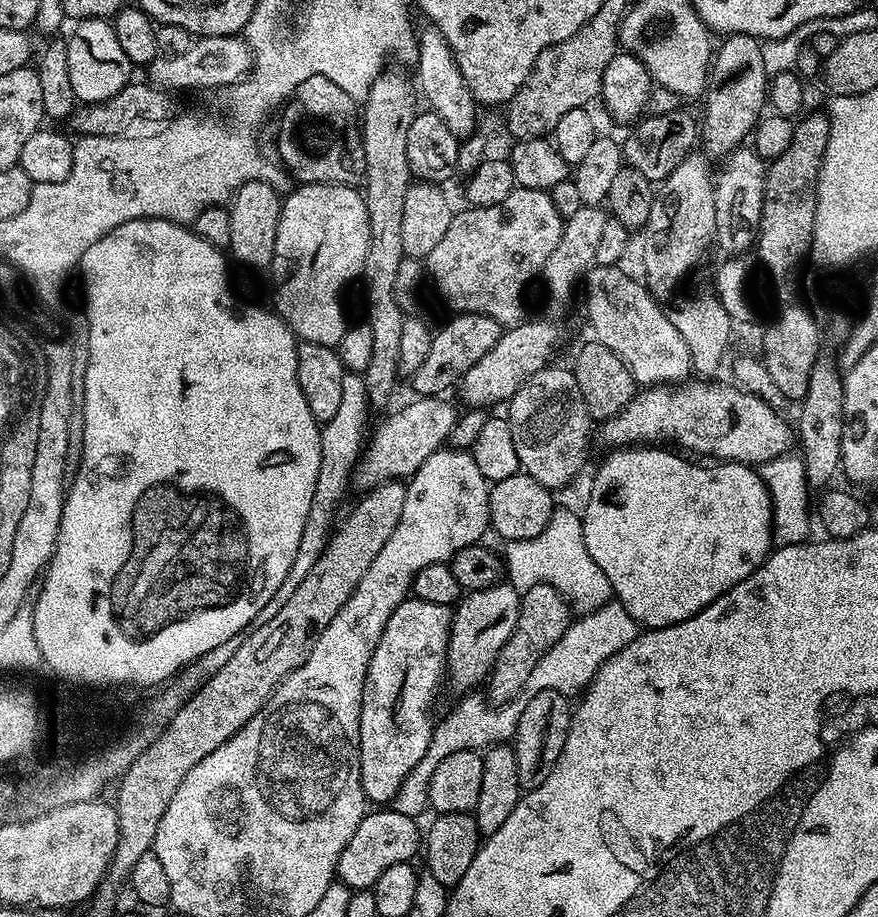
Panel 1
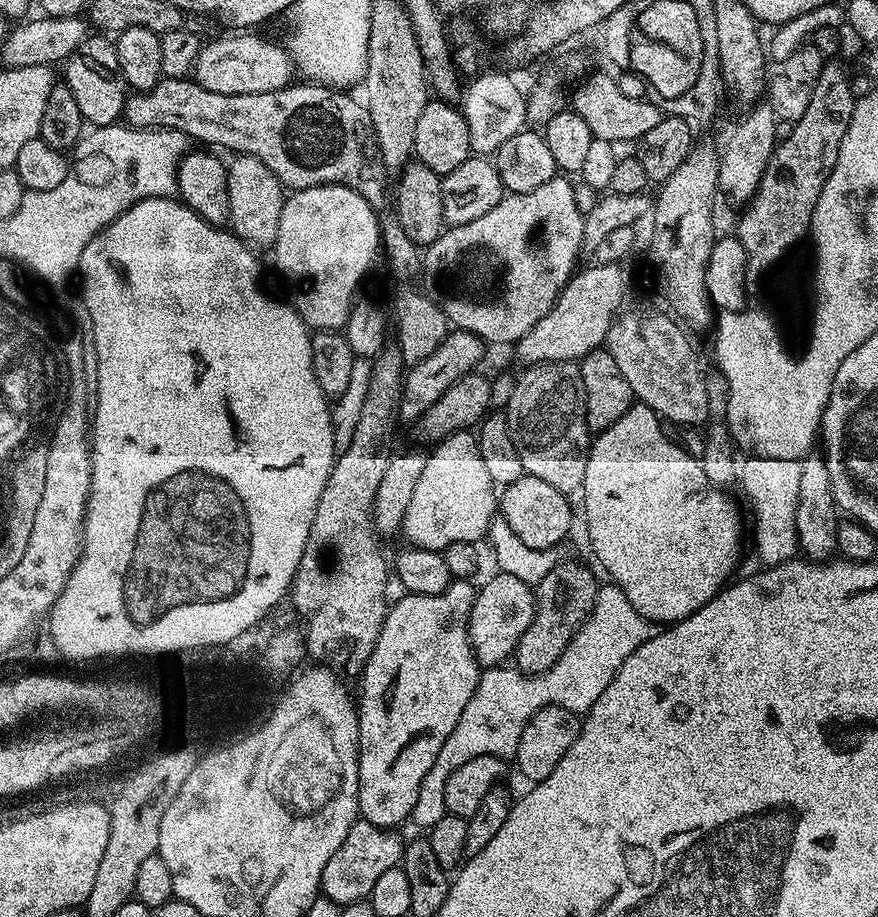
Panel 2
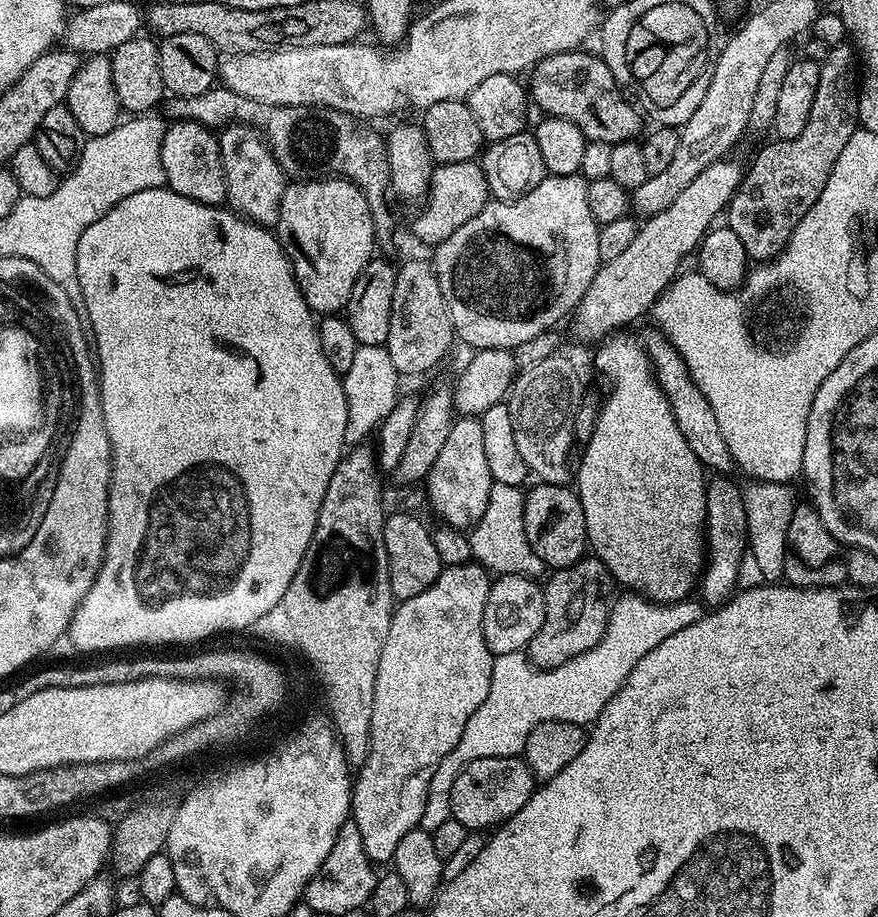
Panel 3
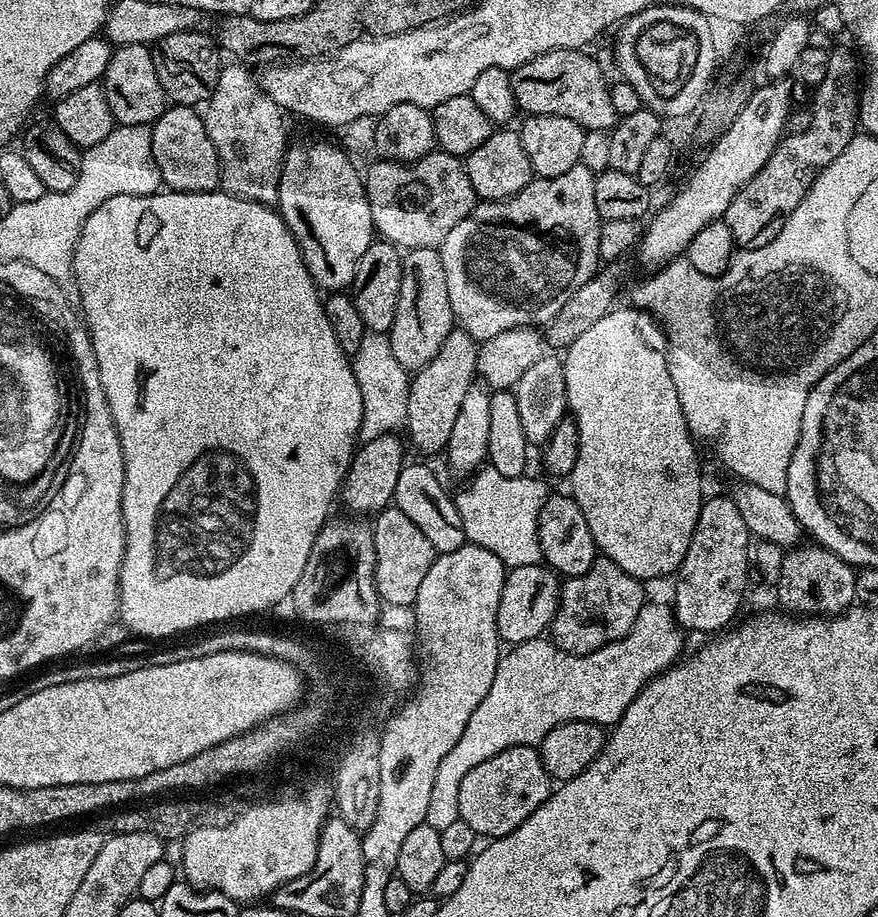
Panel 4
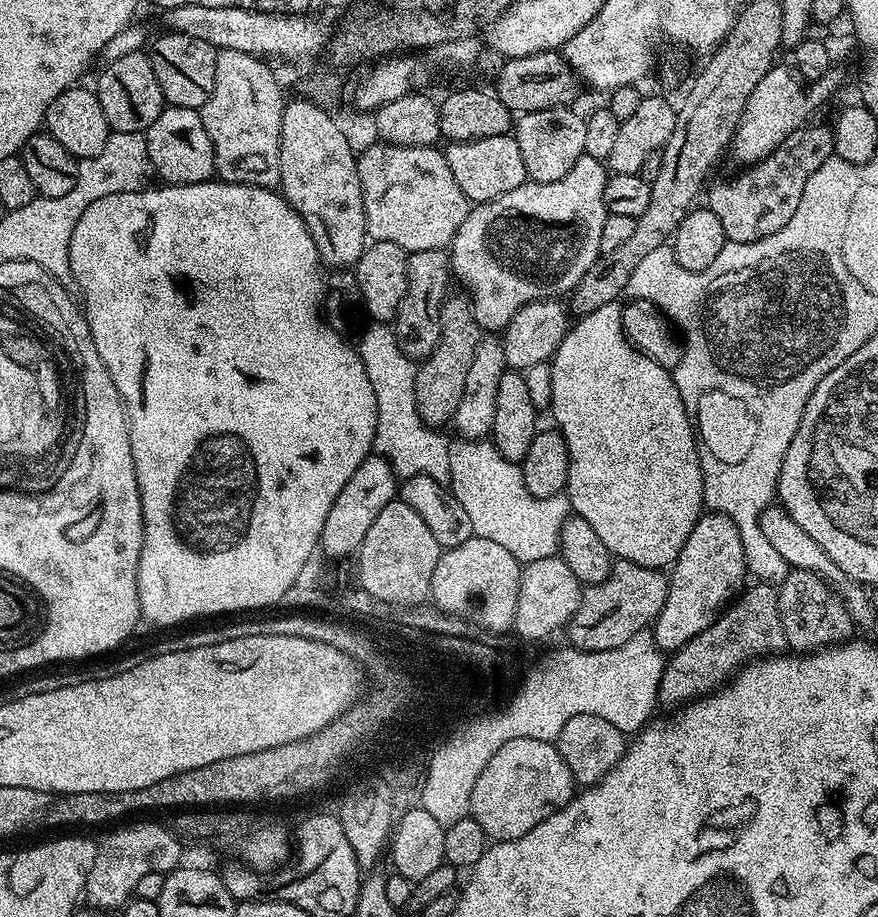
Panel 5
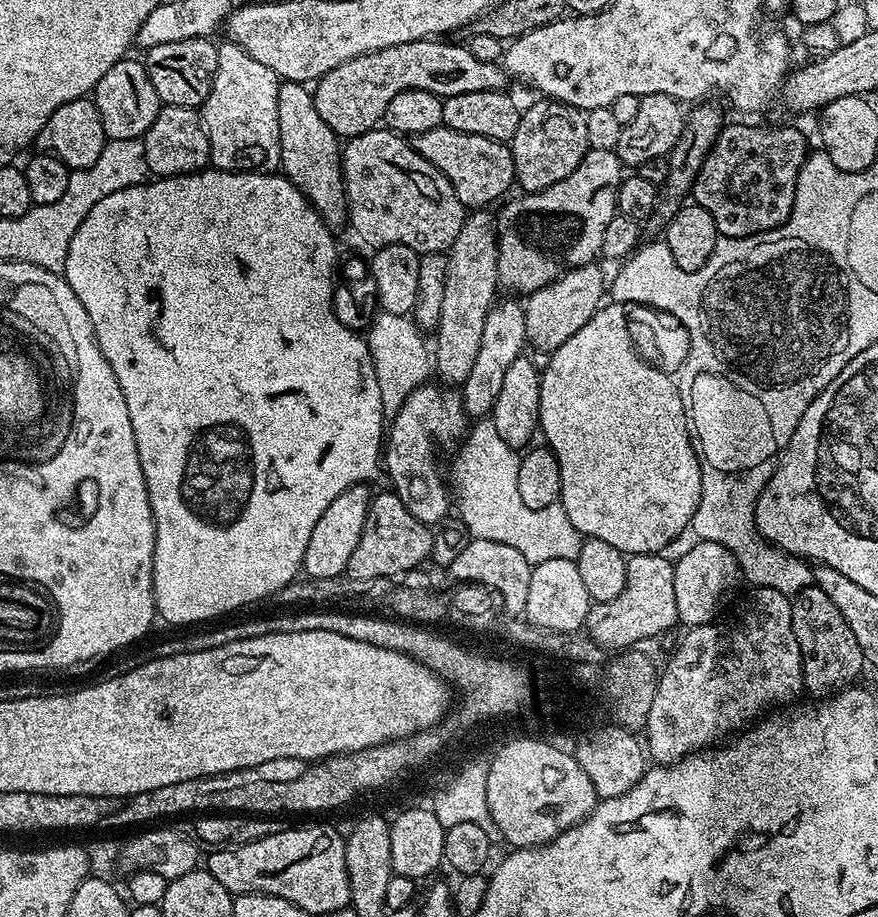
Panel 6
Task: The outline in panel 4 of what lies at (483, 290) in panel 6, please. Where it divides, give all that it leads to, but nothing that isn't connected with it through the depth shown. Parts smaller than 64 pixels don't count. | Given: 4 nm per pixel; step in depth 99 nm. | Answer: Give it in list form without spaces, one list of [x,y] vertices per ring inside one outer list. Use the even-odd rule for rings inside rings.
[[[456,326],[453,328],[452,332],[448,333],[445,338],[445,342],[443,342],[441,349],[434,355],[434,358],[430,359],[428,365],[421,370],[417,371],[415,375],[411,377],[411,384],[409,386],[409,398],[407,399],[407,407],[406,407],[406,433],[408,432],[407,439],[410,441],[412,439],[412,444],[416,448],[421,448],[422,451],[425,452],[426,455],[432,456],[435,452],[443,453],[445,449],[448,447],[448,443],[450,442],[450,433],[454,431],[454,422],[458,419],[458,410],[462,410],[462,401],[466,398],[466,390],[470,387],[473,387],[474,381],[477,379],[476,375],[476,354],[478,351],[478,342],[477,340],[470,335],[470,333],[464,331],[463,328]]]

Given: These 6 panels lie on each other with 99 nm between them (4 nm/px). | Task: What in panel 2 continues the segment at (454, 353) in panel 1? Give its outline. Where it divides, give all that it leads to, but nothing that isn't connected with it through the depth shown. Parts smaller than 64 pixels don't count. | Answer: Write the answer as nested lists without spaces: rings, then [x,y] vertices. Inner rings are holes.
[[[459,330],[449,331],[428,358],[407,369],[400,399],[401,421],[419,420],[426,414],[426,410],[430,410],[430,406],[434,406],[434,402],[438,402],[438,398],[442,398],[442,394],[446,390],[450,390],[450,386],[454,386],[454,382],[458,382],[463,376],[475,373],[479,369],[476,367],[479,366],[480,359],[484,356],[484,348],[486,349],[486,341],[474,334]]]

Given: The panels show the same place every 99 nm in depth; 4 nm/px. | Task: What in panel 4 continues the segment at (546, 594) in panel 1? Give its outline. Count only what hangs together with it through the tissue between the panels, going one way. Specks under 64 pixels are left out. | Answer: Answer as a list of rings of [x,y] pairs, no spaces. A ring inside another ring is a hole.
[[[597,555],[586,574],[569,576],[560,586],[560,604],[550,625],[551,643],[563,652],[585,656],[627,635],[646,603],[645,585],[610,558]]]

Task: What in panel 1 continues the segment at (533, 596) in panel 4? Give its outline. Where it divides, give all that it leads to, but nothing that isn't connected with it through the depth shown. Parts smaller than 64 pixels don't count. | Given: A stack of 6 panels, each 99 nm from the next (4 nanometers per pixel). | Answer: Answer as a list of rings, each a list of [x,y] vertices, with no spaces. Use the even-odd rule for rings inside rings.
[[[497,582],[489,588],[468,592],[455,605],[452,614],[452,629],[448,635],[448,655],[446,657],[446,680],[460,691],[468,694],[475,684],[487,681],[502,646],[514,634],[518,622],[521,593],[507,582]]]

